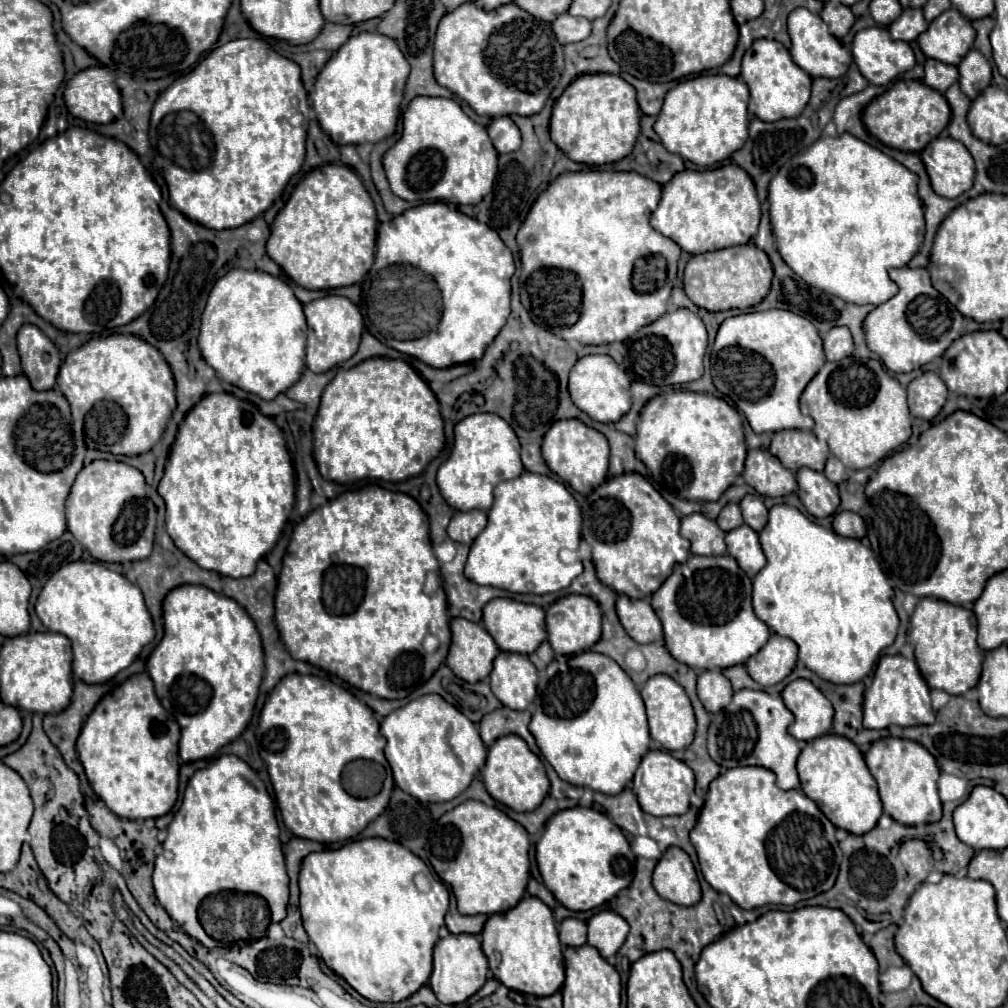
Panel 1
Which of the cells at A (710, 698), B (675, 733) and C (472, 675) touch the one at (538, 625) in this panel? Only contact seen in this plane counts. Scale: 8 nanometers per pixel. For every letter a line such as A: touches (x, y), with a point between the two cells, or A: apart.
A: apart
B: apart
C: touches (490, 634)

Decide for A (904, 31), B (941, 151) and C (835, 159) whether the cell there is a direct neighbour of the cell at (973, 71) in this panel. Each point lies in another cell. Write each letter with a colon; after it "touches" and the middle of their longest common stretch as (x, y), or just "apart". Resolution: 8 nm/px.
A: apart
B: apart
C: apart

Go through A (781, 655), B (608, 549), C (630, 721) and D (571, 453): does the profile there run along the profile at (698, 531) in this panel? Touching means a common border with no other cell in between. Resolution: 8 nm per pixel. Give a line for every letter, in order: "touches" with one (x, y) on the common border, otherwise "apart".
A: apart
B: touches (684, 536)
C: apart
D: apart

